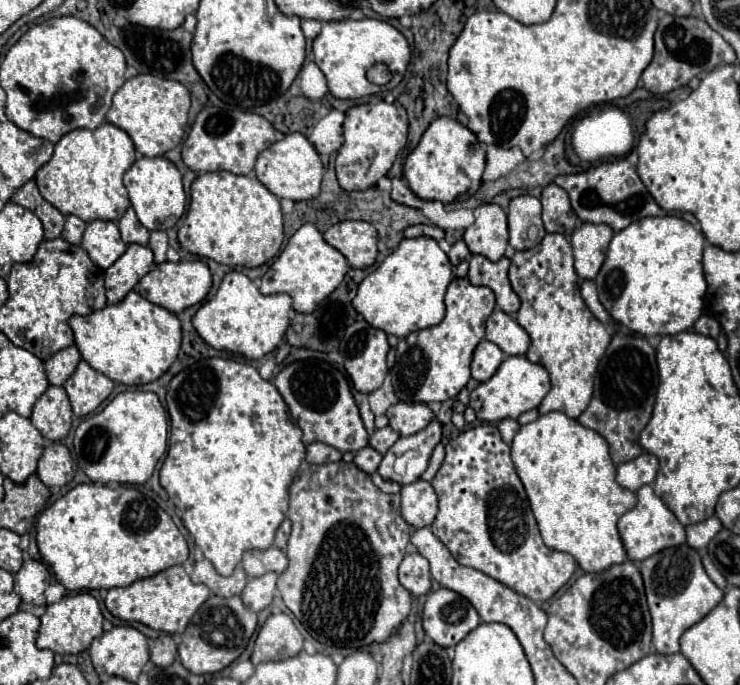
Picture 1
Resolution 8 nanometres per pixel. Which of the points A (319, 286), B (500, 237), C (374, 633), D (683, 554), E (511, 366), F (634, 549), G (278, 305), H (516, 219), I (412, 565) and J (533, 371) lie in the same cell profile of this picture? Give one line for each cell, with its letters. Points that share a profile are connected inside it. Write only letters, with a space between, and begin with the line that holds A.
A
B
C
D
E J
F
G
H
I

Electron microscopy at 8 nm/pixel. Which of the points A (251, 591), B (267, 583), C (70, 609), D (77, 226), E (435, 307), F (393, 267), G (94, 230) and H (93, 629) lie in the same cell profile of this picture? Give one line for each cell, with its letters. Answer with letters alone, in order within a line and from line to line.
A B
C H
D
E F
G

